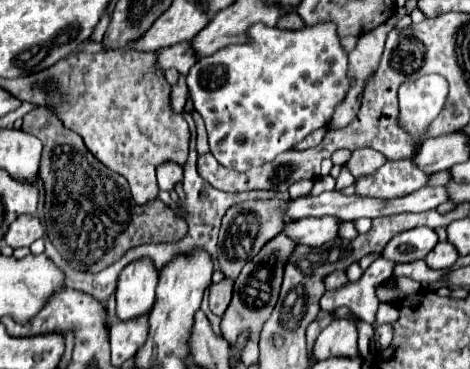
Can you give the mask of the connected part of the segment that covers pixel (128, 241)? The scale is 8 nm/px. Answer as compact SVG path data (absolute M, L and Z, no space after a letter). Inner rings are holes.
M34 108L28 116L24 116L22 118L22 130L24 132L28 132L28 134L32 134L32 136L36 136L36 138L40 138L42 140L42 144L44 144L44 148L42 148L42 164L40 164L40 178L42 178L42 182L44 182L44 190L46 190L46 198L44 198L44 222L46 222L46 228L48 228L48 238L50 238L50 242L54 244L54 248L62 254L62 258L64 260L68 260L70 262L70 266L72 268L78 268L78 270L86 270L86 272L102 272L104 268L108 268L110 264L114 264L116 260L120 260L130 248L136 248L136 246L142 246L142 244L162 244L162 242L178 242L178 240L182 240L184 236L186 236L186 232L188 232L188 224L186 224L186 220L184 218L180 218L172 208L168 208L162 200L152 200L152 202L148 202L148 204L136 204L134 202L134 198L132 198L132 194L130 194L130 188L128 188L128 182L126 182L126 178L124 176L120 176L120 174L116 174L116 172L112 172L112 170L108 170L104 164L100 164L90 152L88 152L88 148L84 146L84 142L82 142L82 138L76 134L76 132L72 132L72 130L68 130L48 108Z

